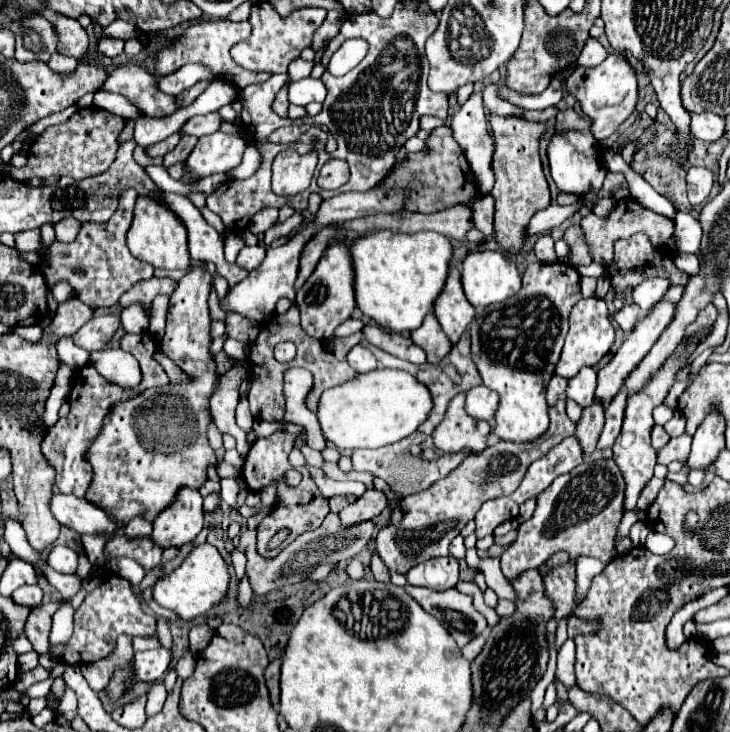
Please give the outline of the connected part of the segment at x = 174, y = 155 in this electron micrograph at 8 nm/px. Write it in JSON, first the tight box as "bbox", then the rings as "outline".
{"bbox":[164,135,196,169],"outline":[[[182,135],[182,141],[170,151],[170,153],[166,153],[164,155],[164,167],[168,169],[168,167],[172,167],[172,165],[176,165],[176,163],[182,163],[182,161],[186,161],[188,159],[188,155],[190,155],[190,151],[194,149],[194,145],[196,145],[196,137],[190,137],[190,135]]]}

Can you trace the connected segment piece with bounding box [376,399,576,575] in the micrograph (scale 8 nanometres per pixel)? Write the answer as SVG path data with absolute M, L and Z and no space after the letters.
M560 399L550 407L550 427L544 435L530 443L514 443L514 441L498 441L496 445L486 447L482 453L468 455L448 477L432 483L428 489L408 495L402 501L404 519L400 525L386 525L376 535L376 553L384 561L390 571L406 575L418 563L424 563L432 557L448 555L450 541L460 535L464 525L474 519L480 505L488 499L496 499L500 495L510 495L520 485L528 465L540 459L552 445L562 441L568 435L574 435L576 423L570 421L564 409L564 401Z

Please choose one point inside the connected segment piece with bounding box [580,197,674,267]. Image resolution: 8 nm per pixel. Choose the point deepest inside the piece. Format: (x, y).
(628, 217)

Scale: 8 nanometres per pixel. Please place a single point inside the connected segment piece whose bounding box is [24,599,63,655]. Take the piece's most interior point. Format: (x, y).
(37, 629)

